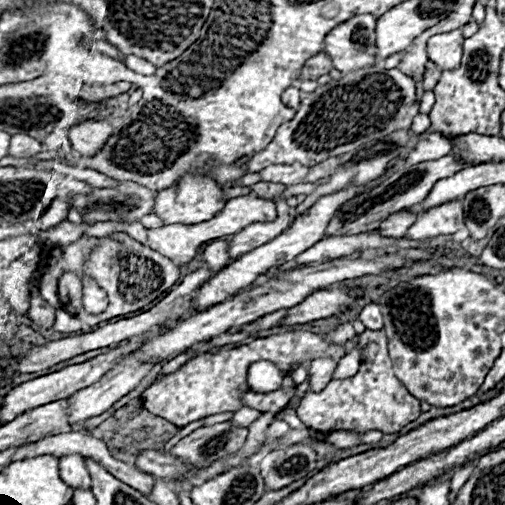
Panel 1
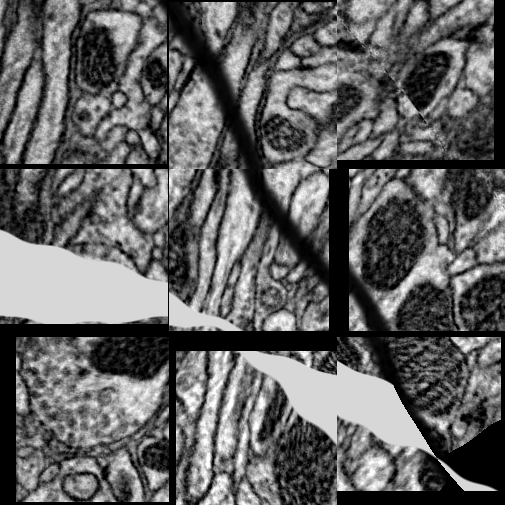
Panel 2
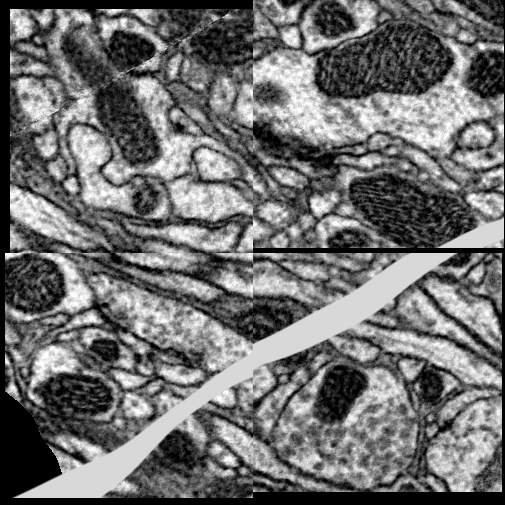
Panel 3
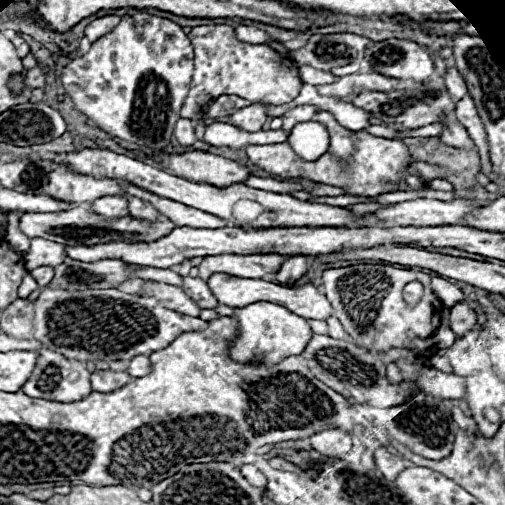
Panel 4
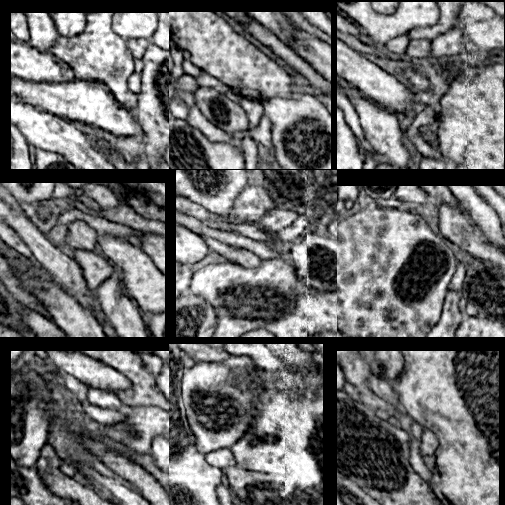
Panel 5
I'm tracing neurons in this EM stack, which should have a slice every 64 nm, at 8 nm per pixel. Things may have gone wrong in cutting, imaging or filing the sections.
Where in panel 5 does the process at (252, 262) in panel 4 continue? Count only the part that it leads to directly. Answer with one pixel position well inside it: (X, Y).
(81, 236)

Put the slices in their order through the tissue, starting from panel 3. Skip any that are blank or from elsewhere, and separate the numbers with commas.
3, 5, 2, 1, 4

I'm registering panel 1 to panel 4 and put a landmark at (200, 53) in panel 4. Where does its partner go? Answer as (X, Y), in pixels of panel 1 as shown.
(402, 394)

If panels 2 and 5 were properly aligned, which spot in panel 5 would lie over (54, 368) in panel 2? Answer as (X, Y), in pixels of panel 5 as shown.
(363, 315)

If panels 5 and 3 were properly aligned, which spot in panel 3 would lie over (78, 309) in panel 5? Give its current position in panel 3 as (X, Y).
(215, 257)

